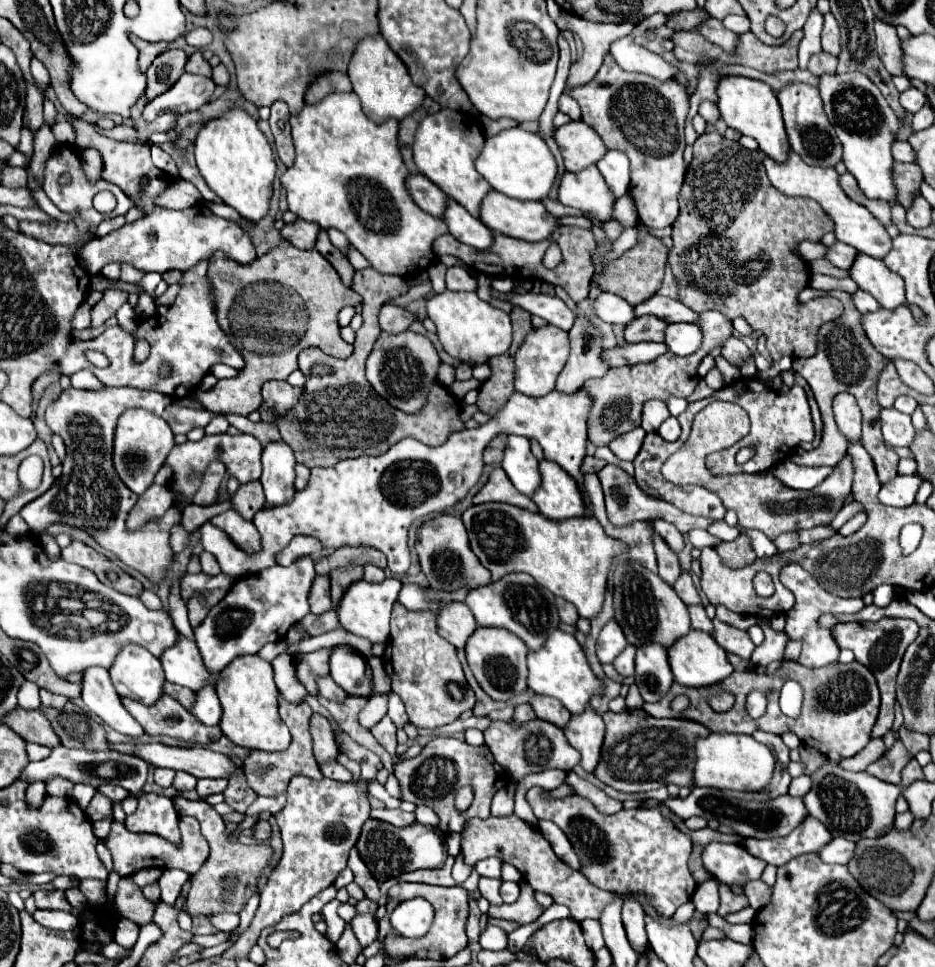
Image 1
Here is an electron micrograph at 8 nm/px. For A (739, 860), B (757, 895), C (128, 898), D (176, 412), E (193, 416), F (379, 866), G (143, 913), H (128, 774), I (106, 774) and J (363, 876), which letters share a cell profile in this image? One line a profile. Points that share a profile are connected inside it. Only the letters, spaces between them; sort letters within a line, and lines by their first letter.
A
B
C G
D E
F
H I
J

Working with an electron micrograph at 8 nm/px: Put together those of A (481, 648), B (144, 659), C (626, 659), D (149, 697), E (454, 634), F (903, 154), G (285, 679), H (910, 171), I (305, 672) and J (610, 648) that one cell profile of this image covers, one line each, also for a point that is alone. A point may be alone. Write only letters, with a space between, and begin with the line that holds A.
A
B D
C
E
F
G
H
I
J

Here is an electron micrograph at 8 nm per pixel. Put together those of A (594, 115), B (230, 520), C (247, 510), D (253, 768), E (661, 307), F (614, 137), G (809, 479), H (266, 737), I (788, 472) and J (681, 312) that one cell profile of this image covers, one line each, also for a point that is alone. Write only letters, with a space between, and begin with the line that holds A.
A F
B
C
D
E J
G I
H

